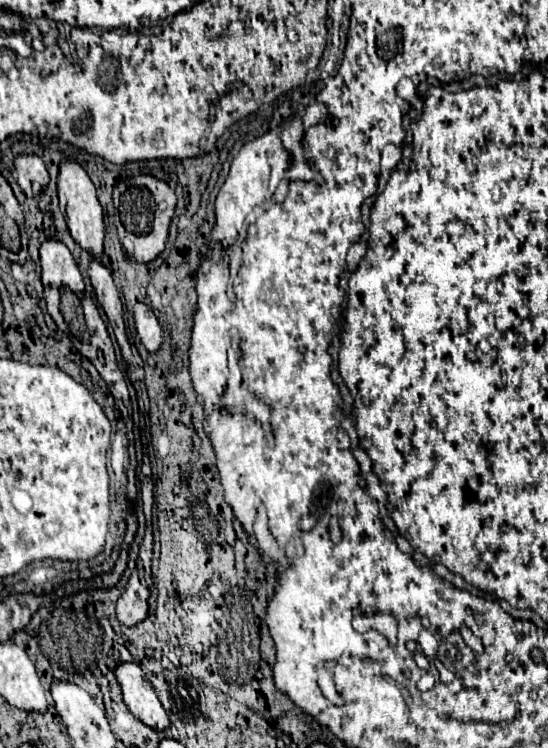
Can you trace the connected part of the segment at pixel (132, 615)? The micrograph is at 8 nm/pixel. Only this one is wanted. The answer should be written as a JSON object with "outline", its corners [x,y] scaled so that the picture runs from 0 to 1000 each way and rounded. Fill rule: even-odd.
{"outline":[[[245,762],[226,794],[212,807],[215,829],[234,840],[252,837],[270,824],[270,799],[274,799],[270,783],[259,781],[259,767]]]}

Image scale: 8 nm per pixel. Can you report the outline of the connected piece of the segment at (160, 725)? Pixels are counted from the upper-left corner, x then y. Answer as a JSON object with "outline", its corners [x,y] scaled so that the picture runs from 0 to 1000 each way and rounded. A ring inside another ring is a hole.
{"outline":[[[219,888],[208,901],[215,914],[223,917],[223,928],[234,949],[252,963],[259,963],[266,971],[274,971],[285,979],[310,973],[307,955],[296,947],[274,909],[263,904],[252,888]]]}

